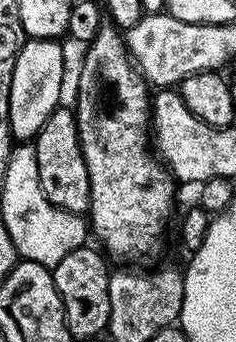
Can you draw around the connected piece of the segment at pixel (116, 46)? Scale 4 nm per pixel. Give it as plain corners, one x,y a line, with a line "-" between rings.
104,25
97,37
86,44
83,64
79,67
79,92
75,95
73,110
79,134
81,153
89,169
91,206
89,208
89,231
103,242
102,250
112,260
120,259
123,265
147,265
163,251
167,239
167,226
175,211
176,180
153,150
153,124
151,108
153,95
146,79
140,75
127,53
127,44
120,28

